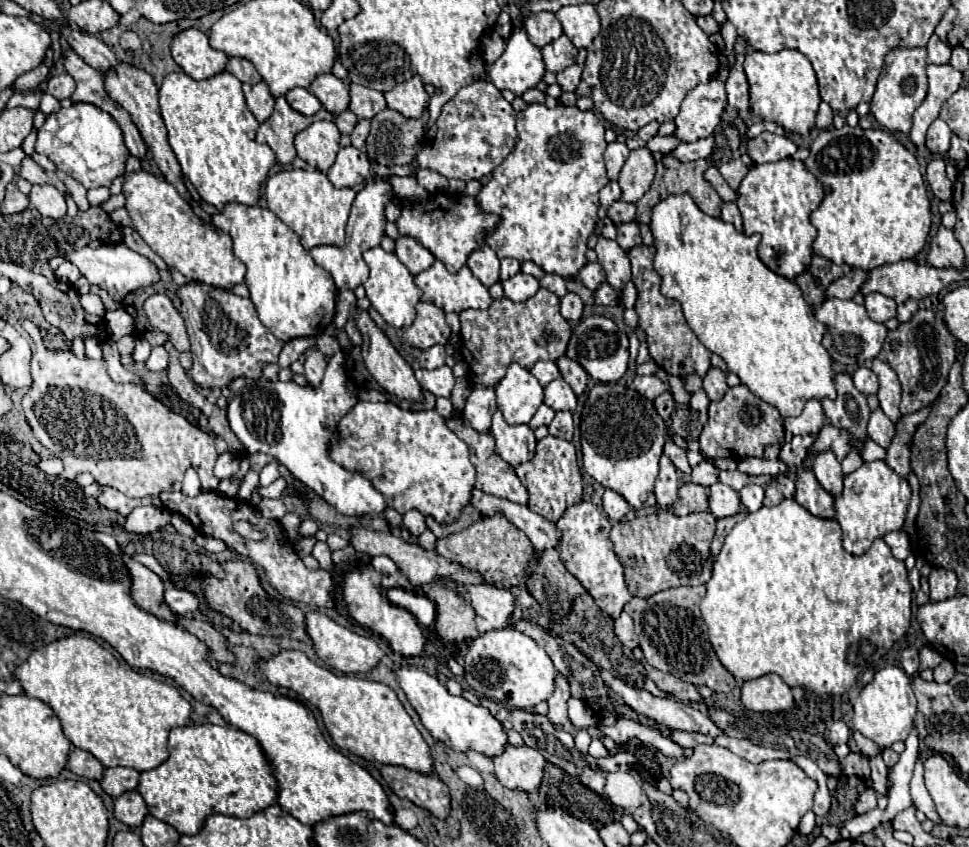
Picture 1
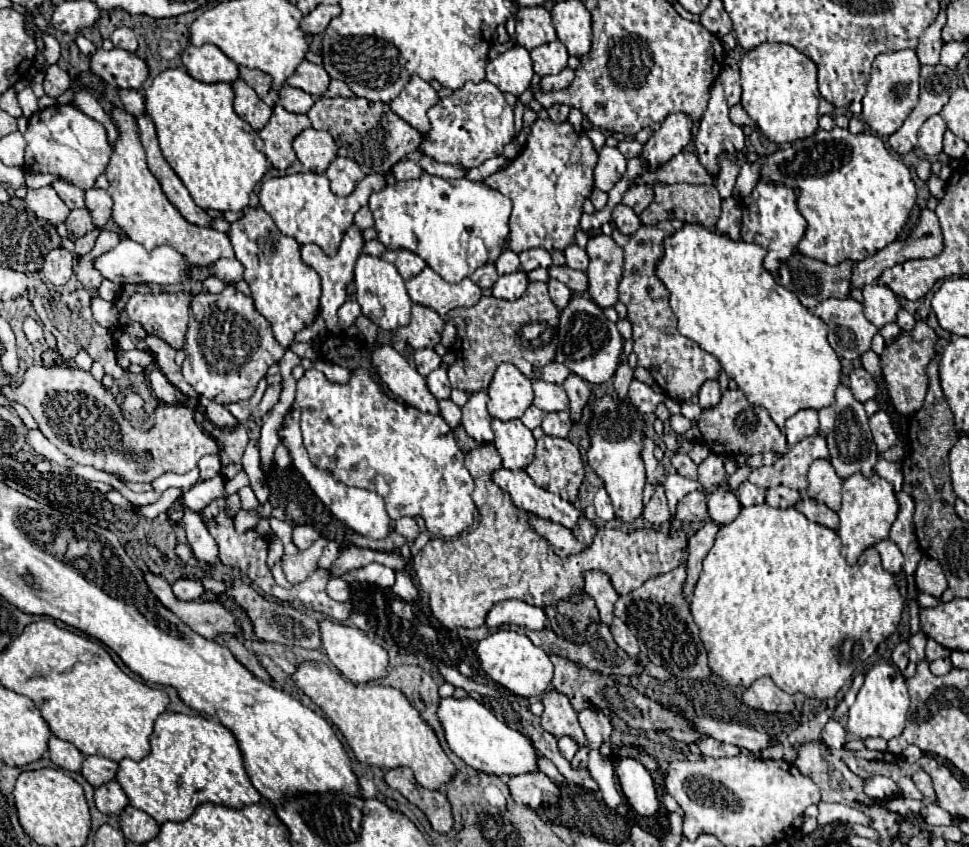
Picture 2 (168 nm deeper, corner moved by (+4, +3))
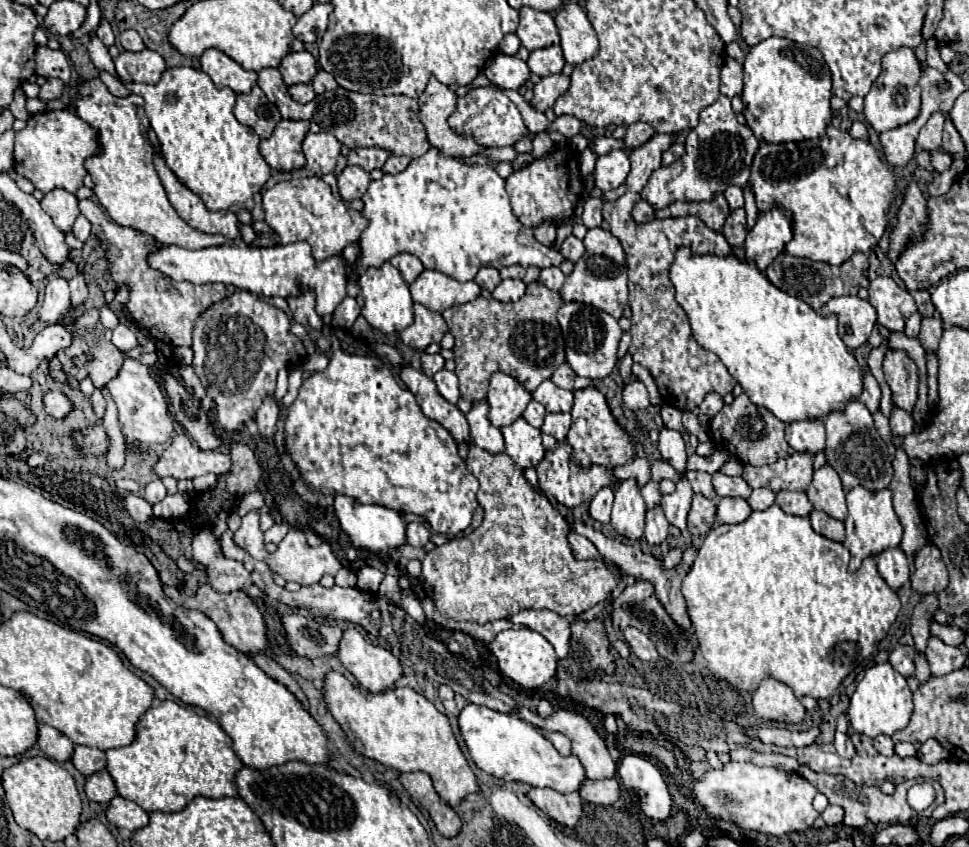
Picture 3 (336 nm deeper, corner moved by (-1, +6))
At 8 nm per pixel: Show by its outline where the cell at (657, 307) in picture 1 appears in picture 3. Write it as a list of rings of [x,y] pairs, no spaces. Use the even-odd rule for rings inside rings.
[[[656,133],[648,143],[630,153],[630,173],[626,177],[626,193],[612,203],[604,203],[602,215],[610,223],[610,233],[618,237],[626,253],[628,265],[628,287],[630,287],[630,309],[632,309],[632,343],[630,355],[654,377],[662,401],[680,411],[696,409],[708,393],[726,395],[732,393],[736,381],[724,367],[724,363],[710,351],[702,349],[692,337],[688,315],[674,299],[674,285],[668,279],[668,269],[680,247],[688,247],[694,255],[732,255],[732,247],[722,233],[708,229],[698,217],[676,217],[672,223],[636,223],[630,215],[632,207],[640,199],[640,191],[646,185],[650,173],[662,163],[662,153],[668,143],[674,143],[672,135]]]

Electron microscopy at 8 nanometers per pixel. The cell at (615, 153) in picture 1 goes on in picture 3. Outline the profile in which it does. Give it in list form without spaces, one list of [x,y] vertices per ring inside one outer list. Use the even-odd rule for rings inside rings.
[[[612,151],[608,155],[602,155],[596,159],[594,169],[594,185],[600,191],[612,191],[620,187],[626,181],[626,175],[630,171],[630,161],[626,151]]]

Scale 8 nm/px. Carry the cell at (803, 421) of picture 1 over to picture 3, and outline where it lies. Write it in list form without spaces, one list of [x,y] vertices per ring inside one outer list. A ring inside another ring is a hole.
[[[814,419],[814,421],[796,421],[790,423],[790,437],[788,443],[794,451],[798,453],[812,453],[816,455],[818,451],[824,449],[824,421]]]

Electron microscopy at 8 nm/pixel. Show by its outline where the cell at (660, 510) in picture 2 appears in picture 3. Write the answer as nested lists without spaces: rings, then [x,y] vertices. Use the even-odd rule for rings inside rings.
[[[662,507],[650,509],[646,513],[646,529],[644,529],[644,539],[648,545],[660,545],[668,537],[668,521],[662,513]]]

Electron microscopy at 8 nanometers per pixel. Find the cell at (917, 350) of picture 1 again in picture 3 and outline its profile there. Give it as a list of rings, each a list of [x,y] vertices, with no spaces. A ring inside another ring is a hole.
[[[888,349],[882,371],[888,387],[892,389],[894,405],[910,413],[918,399],[918,369],[914,361],[906,351]]]

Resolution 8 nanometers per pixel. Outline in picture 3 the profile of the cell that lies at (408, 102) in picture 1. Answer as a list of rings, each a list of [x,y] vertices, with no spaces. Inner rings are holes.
[[[430,79],[424,93],[420,95],[420,121],[426,127],[426,135],[432,147],[438,147],[450,157],[472,157],[472,155],[484,155],[486,147],[472,139],[470,135],[462,135],[450,129],[448,117],[456,111],[456,93],[436,81]]]

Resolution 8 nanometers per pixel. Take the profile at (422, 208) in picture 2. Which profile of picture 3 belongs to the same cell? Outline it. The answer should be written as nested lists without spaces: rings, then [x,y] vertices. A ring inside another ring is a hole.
[[[430,147],[428,153],[424,153],[418,159],[412,159],[410,165],[396,175],[384,175],[380,181],[370,181],[368,191],[362,197],[364,209],[362,217],[368,219],[368,227],[358,239],[360,253],[356,259],[356,265],[352,267],[348,275],[348,297],[356,297],[360,293],[358,277],[368,267],[380,267],[384,261],[392,259],[398,253],[410,253],[416,255],[424,269],[440,271],[456,281],[472,281],[482,267],[510,267],[510,265],[522,265],[522,267],[550,267],[558,265],[562,261],[562,255],[542,243],[536,241],[534,229],[524,227],[518,217],[512,213],[508,193],[504,189],[504,179],[496,173],[492,165],[466,165],[462,159],[446,157],[440,149]]]

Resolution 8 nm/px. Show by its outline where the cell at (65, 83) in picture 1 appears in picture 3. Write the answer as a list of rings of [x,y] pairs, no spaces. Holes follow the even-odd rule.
[[[48,79],[42,87],[40,87],[40,93],[38,93],[38,99],[40,101],[50,101],[50,99],[58,99],[62,95],[62,89],[64,89],[64,83],[60,79]]]

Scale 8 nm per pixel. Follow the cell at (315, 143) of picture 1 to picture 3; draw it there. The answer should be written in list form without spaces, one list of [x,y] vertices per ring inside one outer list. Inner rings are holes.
[[[308,133],[304,139],[304,155],[306,155],[306,169],[314,175],[334,173],[336,159],[340,155],[340,143],[334,135],[328,133]]]

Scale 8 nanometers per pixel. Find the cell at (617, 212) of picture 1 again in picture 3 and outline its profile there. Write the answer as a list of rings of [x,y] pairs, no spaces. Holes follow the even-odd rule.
[[[720,95],[712,105],[700,111],[700,121],[690,129],[684,147],[684,159],[676,159],[670,167],[662,165],[656,169],[642,191],[642,197],[652,203],[654,209],[664,209],[674,201],[710,201],[730,185],[740,189],[748,185],[752,157],[758,151],[758,139],[746,125],[736,121],[726,95]]]

